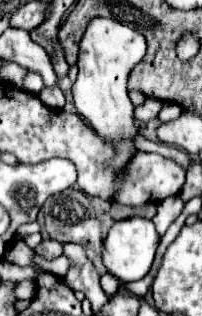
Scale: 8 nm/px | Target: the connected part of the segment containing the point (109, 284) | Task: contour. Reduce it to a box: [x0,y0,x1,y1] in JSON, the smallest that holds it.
[101,272,119,298]

